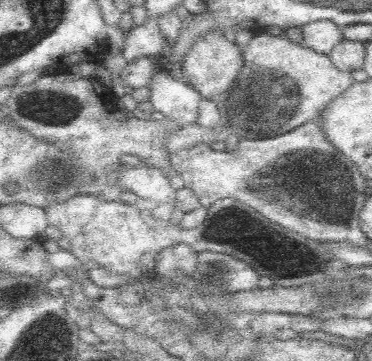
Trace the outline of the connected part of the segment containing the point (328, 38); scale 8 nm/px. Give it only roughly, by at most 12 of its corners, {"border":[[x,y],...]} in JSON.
{"border":[[331,21],[307,23],[303,47],[331,55],[343,41],[339,25]]}

